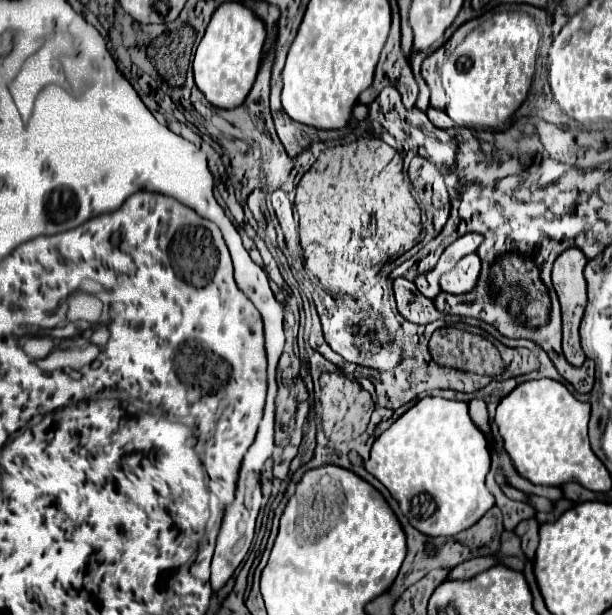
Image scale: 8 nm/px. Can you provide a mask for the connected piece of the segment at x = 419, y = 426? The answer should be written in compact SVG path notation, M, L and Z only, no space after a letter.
M424 397L374 441L366 469L386 485L390 495L400 503L402 513L418 531L432 537L452 537L472 527L494 505L494 497L484 485L490 471L490 461L488 443L474 427L468 415L468 403L448 401L442 397Z

